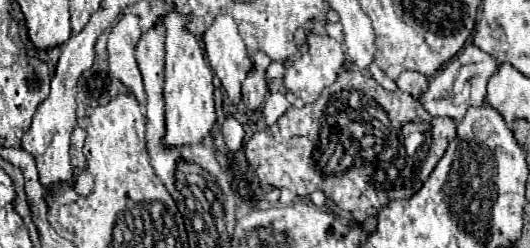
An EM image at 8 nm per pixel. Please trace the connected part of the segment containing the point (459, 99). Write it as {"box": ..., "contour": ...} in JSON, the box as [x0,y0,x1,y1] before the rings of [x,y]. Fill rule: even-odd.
{"box":[416,44,498,122],"contour":[[[474,44],[464,46],[462,52],[458,52],[458,56],[454,56],[454,60],[446,62],[434,76],[428,78],[428,90],[422,92],[420,96],[416,96],[416,100],[424,106],[424,110],[428,114],[448,116],[454,122],[460,122],[468,108],[472,108],[472,106],[478,108],[484,104],[486,84],[488,84],[488,78],[496,72],[496,68],[498,68],[498,62],[492,56],[484,54]]]}

